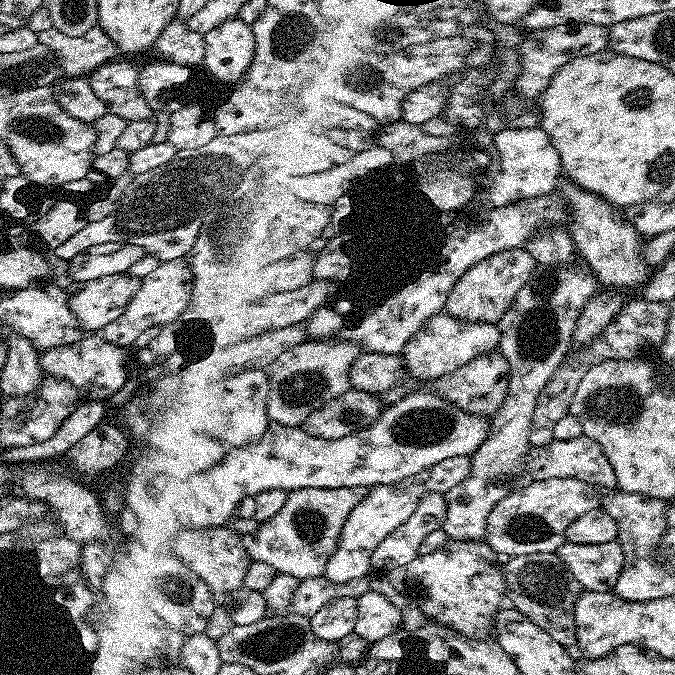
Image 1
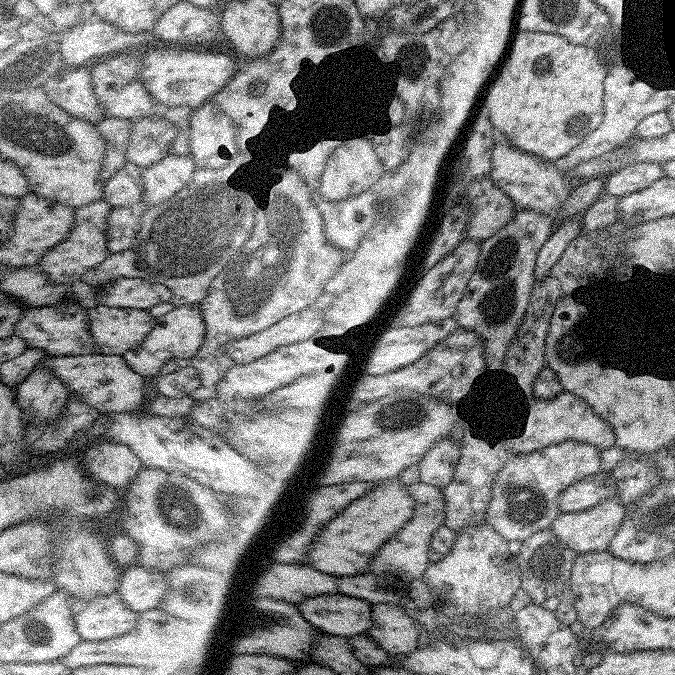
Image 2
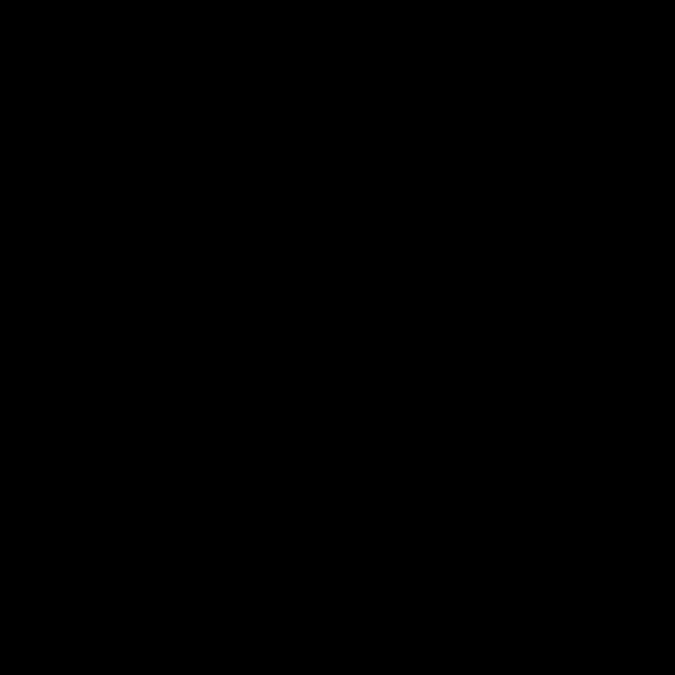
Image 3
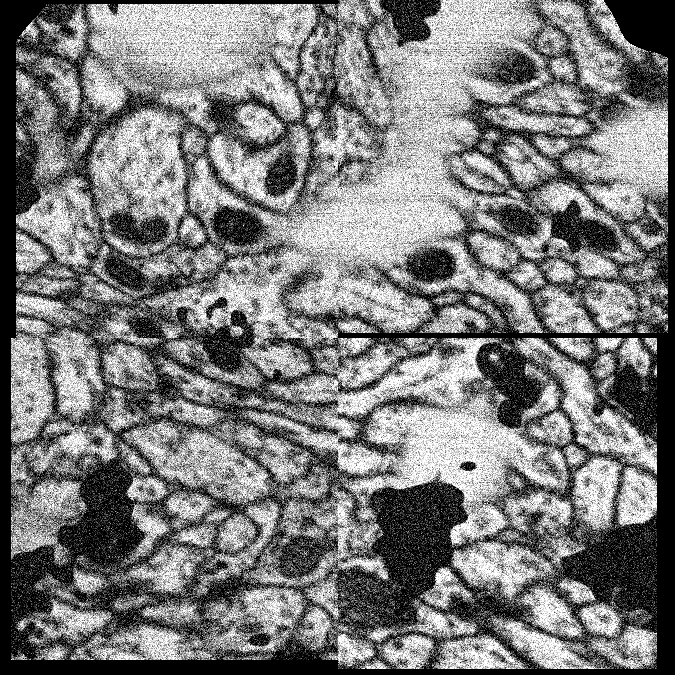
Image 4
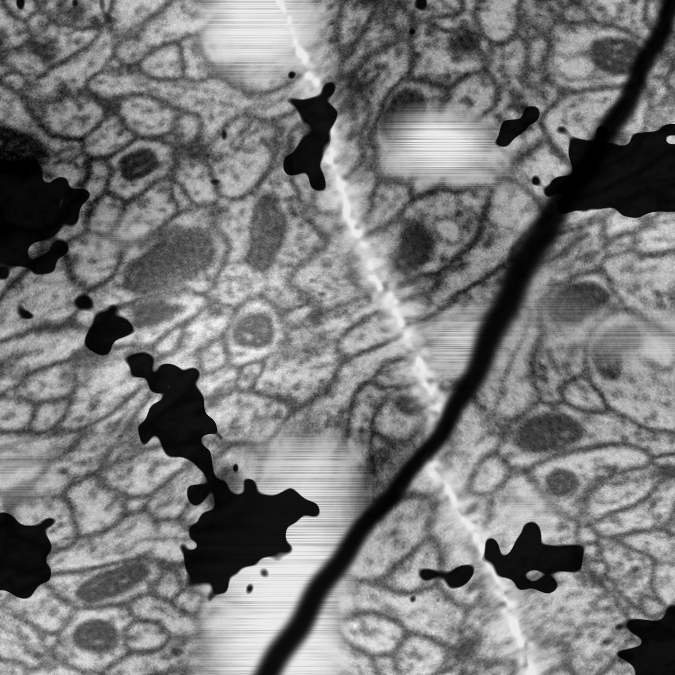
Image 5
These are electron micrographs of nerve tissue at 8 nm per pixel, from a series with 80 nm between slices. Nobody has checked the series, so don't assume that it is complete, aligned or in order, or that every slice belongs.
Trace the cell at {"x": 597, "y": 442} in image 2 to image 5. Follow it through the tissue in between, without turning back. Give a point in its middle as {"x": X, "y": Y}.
{"x": 555, "y": 428}

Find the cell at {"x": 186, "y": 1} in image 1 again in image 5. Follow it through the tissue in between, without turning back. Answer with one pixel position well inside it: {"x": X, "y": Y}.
{"x": 195, "y": 68}

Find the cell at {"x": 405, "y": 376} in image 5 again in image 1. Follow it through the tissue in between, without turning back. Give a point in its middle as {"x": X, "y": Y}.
{"x": 373, "y": 374}

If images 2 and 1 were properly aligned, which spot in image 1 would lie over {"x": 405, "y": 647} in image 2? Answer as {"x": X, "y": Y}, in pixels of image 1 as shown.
{"x": 378, "y": 634}

